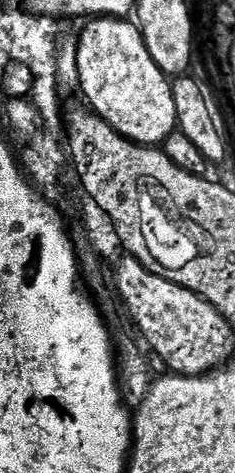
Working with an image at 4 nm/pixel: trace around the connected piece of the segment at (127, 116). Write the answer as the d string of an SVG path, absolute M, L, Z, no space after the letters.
M95 17L79 35L75 67L79 70L79 87L87 98L86 106L100 119L120 131L127 139L144 145L163 145L177 131L177 109L173 105L172 80L150 56L143 35L134 22L123 17Z

